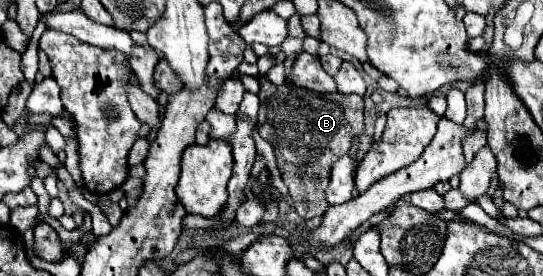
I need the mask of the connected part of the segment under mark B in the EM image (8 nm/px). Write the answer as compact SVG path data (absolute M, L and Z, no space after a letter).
M258 75L258 81L258 133L274 147L276 165L290 191L292 207L304 219L324 215L328 209L324 185L330 179L332 165L348 153L352 137L360 137L364 131L364 101L358 95L322 95L310 89L294 87L290 83L276 87L266 75Z

